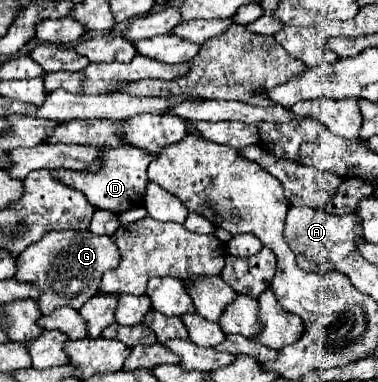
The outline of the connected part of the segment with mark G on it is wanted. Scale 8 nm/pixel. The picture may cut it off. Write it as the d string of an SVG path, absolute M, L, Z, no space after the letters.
M90 230L82 232L46 232L46 236L30 244L18 256L18 272L16 278L20 282L36 284L44 294L36 300L42 314L50 314L54 308L70 306L74 310L82 308L86 300L90 300L98 292L98 284L104 272L116 268L120 264L120 250L110 236L98 236Z

